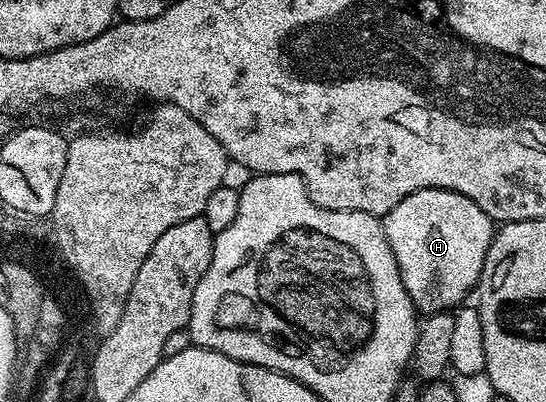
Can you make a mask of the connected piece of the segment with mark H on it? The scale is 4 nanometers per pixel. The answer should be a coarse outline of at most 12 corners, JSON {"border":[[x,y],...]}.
{"border":[[418,190],[382,215],[405,292],[454,311],[496,223],[469,196]]}

